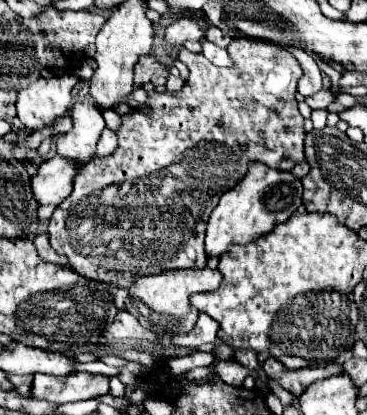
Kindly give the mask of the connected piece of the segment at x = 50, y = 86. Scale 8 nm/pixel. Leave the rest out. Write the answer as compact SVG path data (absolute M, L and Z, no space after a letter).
M75 72L63 76L39 78L31 86L19 90L17 116L23 126L39 130L55 124L57 118L65 116L71 108L71 90L79 82Z

